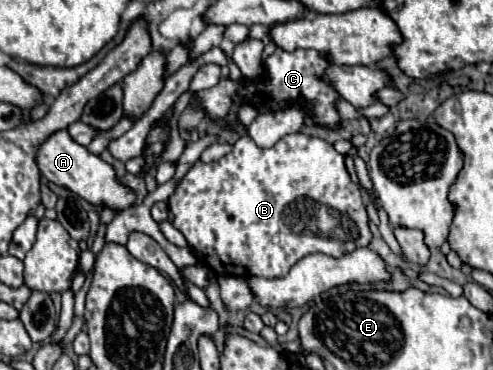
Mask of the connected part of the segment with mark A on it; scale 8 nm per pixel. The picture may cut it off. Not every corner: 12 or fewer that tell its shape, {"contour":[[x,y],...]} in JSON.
{"contour":[[58,131],[36,153],[42,175],[122,213],[136,193],[114,167]]}

